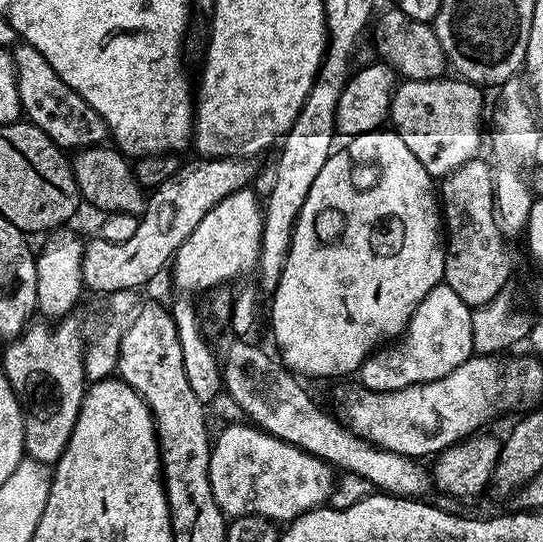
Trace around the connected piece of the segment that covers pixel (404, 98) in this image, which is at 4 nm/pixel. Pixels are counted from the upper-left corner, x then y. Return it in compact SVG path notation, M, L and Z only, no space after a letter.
M459 76L404 80L394 90L391 129L402 136L406 148L418 156L422 168L434 180L443 180L479 155L476 153L480 150L480 129L484 126L484 94L475 82L466 82Z

